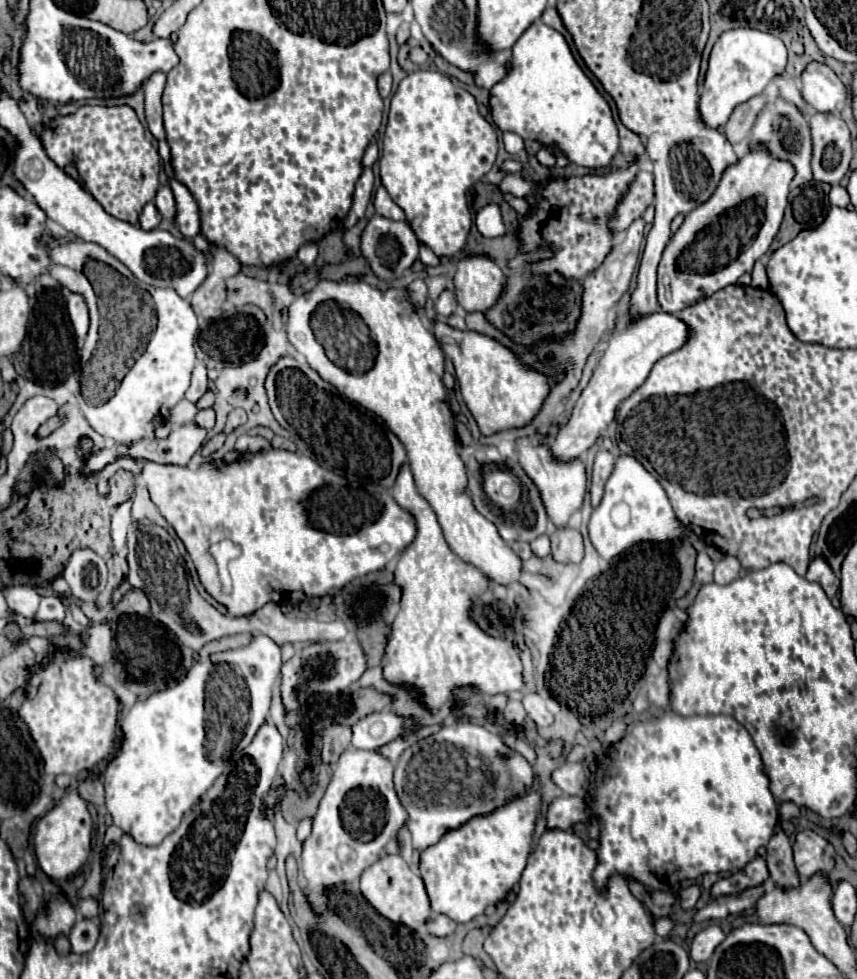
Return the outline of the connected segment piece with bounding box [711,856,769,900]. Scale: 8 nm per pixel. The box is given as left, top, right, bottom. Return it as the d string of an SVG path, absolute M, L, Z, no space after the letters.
M757 856L743 870L735 872L729 878L721 878L719 882L715 882L711 888L711 900L717 900L717 898L729 896L729 894L743 894L745 890L749 890L753 886L763 886L767 880L769 880L767 864L761 856Z

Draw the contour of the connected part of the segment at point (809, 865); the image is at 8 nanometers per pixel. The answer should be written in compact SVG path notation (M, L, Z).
M803 830L795 836L793 844L795 868L801 878L809 878L815 872L831 872L835 866L835 850L827 838L815 834L813 830Z

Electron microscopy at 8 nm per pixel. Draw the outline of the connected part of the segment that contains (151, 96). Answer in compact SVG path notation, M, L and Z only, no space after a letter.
M155 72L149 76L149 80L143 84L145 90L145 116L151 134L157 140L165 140L165 128L161 118L161 96L165 88L165 72Z

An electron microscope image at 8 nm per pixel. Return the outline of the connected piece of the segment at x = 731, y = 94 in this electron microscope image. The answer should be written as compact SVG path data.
M733 28L721 34L709 56L709 70L705 74L699 100L699 110L705 124L711 128L727 124L733 108L753 96L759 96L775 76L781 76L785 72L785 66L785 44L773 34L753 28Z

